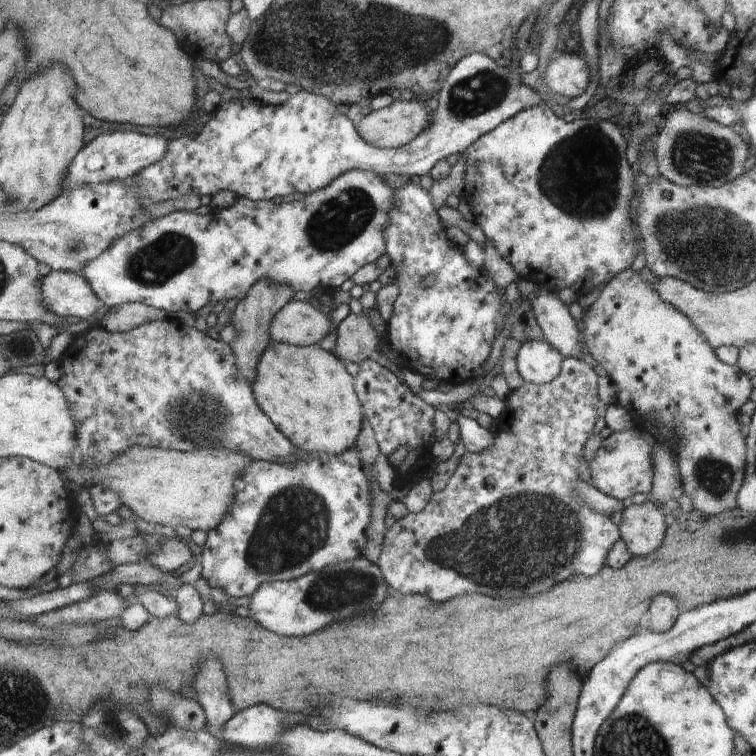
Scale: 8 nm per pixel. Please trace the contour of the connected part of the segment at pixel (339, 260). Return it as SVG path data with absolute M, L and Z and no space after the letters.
M350 169L346 173L340 174L326 188L317 190L304 196L302 200L281 200L281 201L251 201L248 199L238 198L238 202L227 208L226 210L206 209L201 211L173 211L167 215L152 221L146 229L140 229L139 232L130 232L128 236L119 238L106 253L102 253L95 261L90 262L84 268L82 274L87 278L88 282L93 286L96 294L110 308L116 308L120 305L126 305L131 302L144 303L157 309L167 310L169 313L184 310L186 312L197 312L200 308L204 308L206 304L215 306L219 302L228 301L230 298L239 298L246 296L256 285L256 282L262 280L274 281L277 285L290 285L295 292L310 292L316 286L324 286L324 288L340 288L350 276L352 276L364 264L374 263L376 258L380 258L384 254L384 230L382 224L386 226L389 223L389 214L391 212L392 197L395 190L386 183L382 175L376 174L366 169Z

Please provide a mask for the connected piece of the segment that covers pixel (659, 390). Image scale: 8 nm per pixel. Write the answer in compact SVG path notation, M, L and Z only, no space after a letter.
M632 269L623 270L608 281L579 324L583 327L584 347L618 385L617 402L628 412L642 412L648 420L654 419L675 428L682 437L679 442L670 442L668 447L677 462L683 491L692 498L693 508L707 515L736 508L745 477L744 466L747 466L747 446L740 436L740 424L734 412L749 401L753 388L750 376L737 364L722 362L693 322L660 298L653 284L643 282L639 272Z

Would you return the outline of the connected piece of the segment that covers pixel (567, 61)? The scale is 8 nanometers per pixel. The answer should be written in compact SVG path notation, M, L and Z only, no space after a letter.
M558 48L546 68L544 83L554 94L578 97L586 89L588 77L588 65L578 54Z

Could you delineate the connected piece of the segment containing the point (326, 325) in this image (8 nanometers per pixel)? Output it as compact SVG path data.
M291 300L276 314L269 332L274 344L307 347L320 343L332 326L333 320L308 301Z

